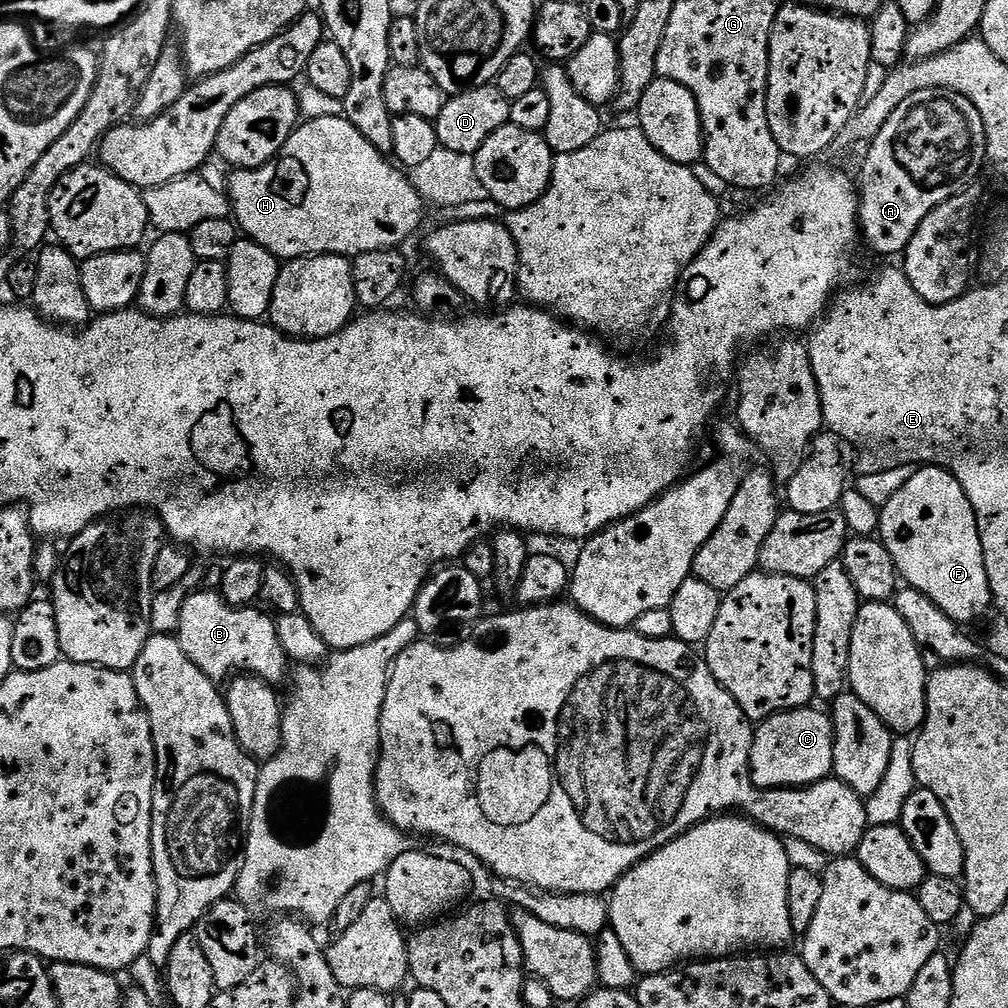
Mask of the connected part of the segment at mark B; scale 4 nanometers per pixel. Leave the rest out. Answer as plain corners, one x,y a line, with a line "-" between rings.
216,590
192,592
180,608
180,625
174,629
174,635
190,662
194,662
206,678
224,682
233,674
245,672
276,686
284,675
289,675
290,661
279,641
276,620
267,611
258,609
256,606
232,608

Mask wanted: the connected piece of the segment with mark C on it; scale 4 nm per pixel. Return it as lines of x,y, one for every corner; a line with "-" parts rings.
815,707
779,712
769,720
759,721
752,733
752,781
758,788
806,788
833,775
834,734
829,713
815,712

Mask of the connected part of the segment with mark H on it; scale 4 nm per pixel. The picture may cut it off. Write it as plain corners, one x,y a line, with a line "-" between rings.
343,115
305,119
269,164
236,170
226,180
230,212
239,231
281,262
303,256
347,256
399,249
420,228
422,199
411,179
379,152

